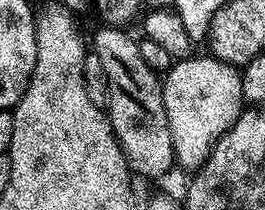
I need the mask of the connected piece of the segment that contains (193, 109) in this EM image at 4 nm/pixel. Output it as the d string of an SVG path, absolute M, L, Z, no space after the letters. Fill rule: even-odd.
M193 54L173 63L163 77L164 101L170 122L174 152L179 167L195 170L210 158L212 147L234 126L246 107L242 94L241 69L211 54Z

